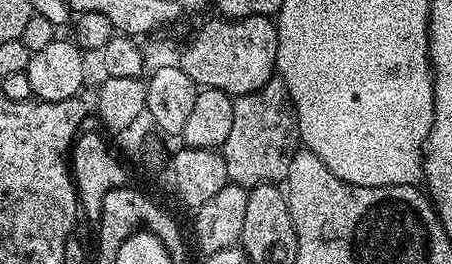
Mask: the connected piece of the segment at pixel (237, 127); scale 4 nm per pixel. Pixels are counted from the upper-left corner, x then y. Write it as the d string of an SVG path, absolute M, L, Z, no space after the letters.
M275 76L255 92L236 95L233 111L235 116L231 120L231 133L223 147L230 183L252 188L264 182L277 184L288 179L291 160L301 146L301 133L297 109L293 107L284 80Z

